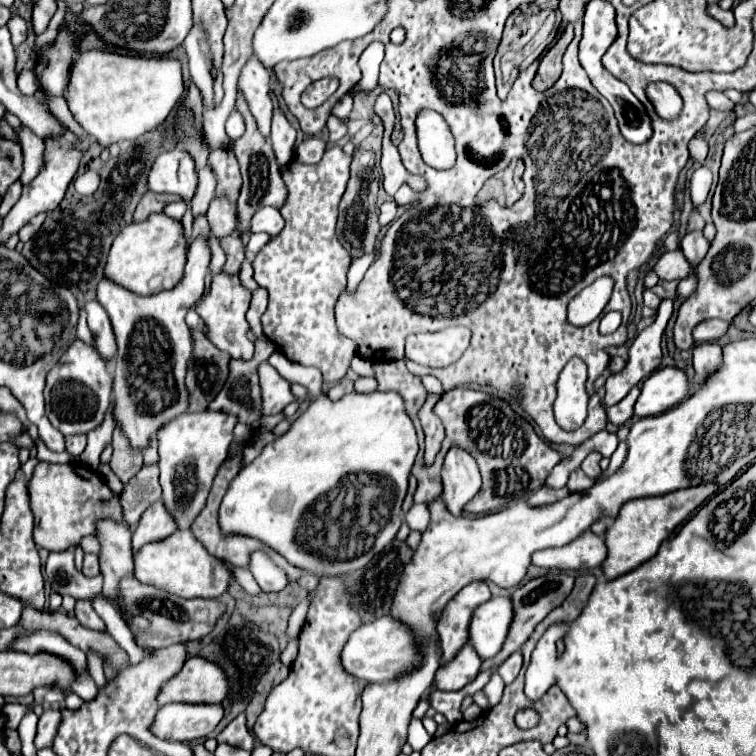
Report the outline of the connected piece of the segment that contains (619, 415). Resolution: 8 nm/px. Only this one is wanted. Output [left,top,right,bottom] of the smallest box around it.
[607,386,639,424]

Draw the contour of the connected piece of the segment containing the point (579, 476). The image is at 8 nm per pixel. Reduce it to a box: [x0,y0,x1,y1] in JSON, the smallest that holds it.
[567,470,595,492]

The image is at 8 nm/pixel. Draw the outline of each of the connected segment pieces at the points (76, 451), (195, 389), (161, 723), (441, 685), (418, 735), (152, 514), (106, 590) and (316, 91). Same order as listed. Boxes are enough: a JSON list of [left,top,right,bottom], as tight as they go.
[[65,434,87,456],[187,332,231,412],[149,704,223,742],[435,646,481,692],[407,718,431,752],[133,500,177,550],[95,518,133,606],[301,78,339,106]]

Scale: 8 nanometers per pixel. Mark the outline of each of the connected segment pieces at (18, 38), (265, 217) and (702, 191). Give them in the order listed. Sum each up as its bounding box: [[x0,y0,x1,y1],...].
[[7,14,27,46],[251,208,283,236],[689,166,711,206]]

